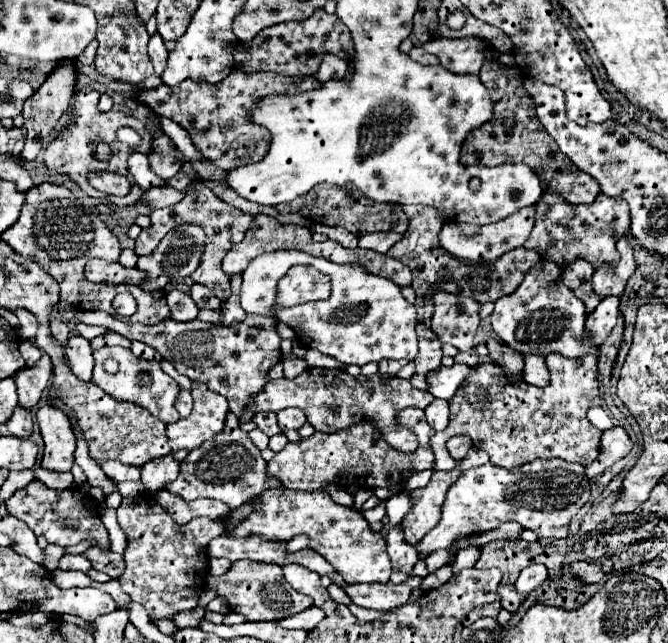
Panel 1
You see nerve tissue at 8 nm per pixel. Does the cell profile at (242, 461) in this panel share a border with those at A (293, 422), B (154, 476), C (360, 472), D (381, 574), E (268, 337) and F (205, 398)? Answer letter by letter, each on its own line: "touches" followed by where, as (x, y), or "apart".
A: apart
B: touches (174, 477)
C: touches (273, 474)
D: touches (267, 489)
E: touches (235, 415)
F: touches (213, 436)

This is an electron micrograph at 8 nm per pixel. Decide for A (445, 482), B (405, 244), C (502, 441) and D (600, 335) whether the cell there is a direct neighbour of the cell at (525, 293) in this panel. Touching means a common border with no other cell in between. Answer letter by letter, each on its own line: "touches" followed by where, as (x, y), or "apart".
A: apart
B: touches (520, 283)
C: touches (564, 355)
D: touches (585, 322)

